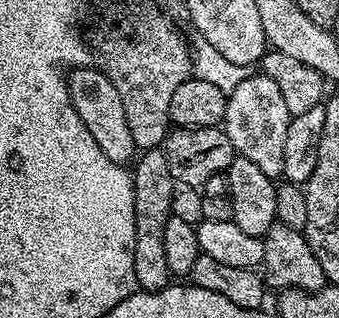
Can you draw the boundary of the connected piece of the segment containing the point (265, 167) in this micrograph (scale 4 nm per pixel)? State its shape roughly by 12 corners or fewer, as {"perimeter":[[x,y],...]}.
{"perimeter":[[258,71],[228,94],[222,125],[237,156],[278,179],[290,118]]}

